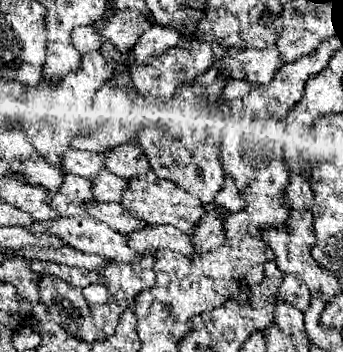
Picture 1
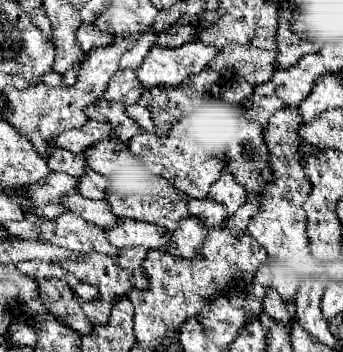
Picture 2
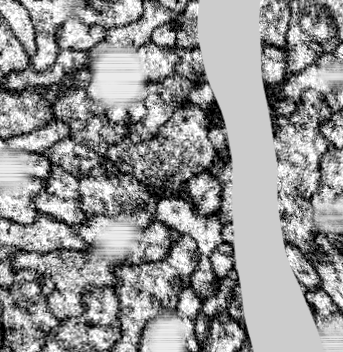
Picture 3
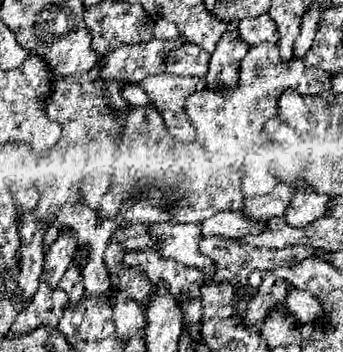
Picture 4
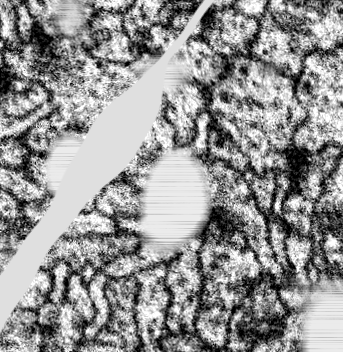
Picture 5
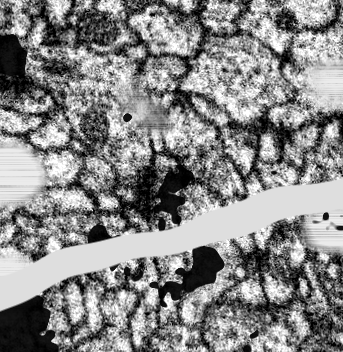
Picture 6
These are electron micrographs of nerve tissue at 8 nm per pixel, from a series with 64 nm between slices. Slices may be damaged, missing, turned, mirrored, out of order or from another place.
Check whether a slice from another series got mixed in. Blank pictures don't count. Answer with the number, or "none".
none

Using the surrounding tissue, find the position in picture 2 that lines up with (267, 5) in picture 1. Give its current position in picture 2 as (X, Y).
(274, 6)

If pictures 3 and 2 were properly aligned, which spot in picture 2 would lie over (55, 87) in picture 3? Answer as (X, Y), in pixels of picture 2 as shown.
(79, 85)

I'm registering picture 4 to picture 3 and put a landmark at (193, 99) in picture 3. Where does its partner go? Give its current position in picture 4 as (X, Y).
(136, 97)

